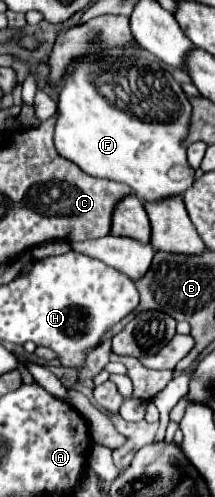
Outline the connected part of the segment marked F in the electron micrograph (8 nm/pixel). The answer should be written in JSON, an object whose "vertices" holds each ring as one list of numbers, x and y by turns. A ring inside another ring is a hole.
{"vertices":[[136,55,82,59,60,85,58,111,56,149,84,173,130,185,142,201,182,195,194,183,184,145,192,105,180,83,158,61]]}

